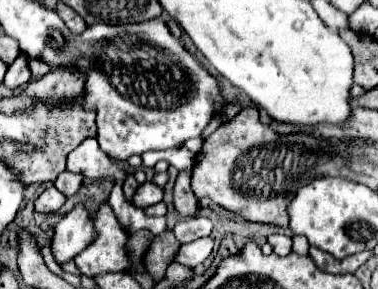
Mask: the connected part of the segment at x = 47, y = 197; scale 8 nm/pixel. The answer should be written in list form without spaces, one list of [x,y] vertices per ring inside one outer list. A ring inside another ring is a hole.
[[[47,186],[35,200],[35,212],[53,214],[63,206],[63,202],[65,202],[65,196],[55,186]]]

